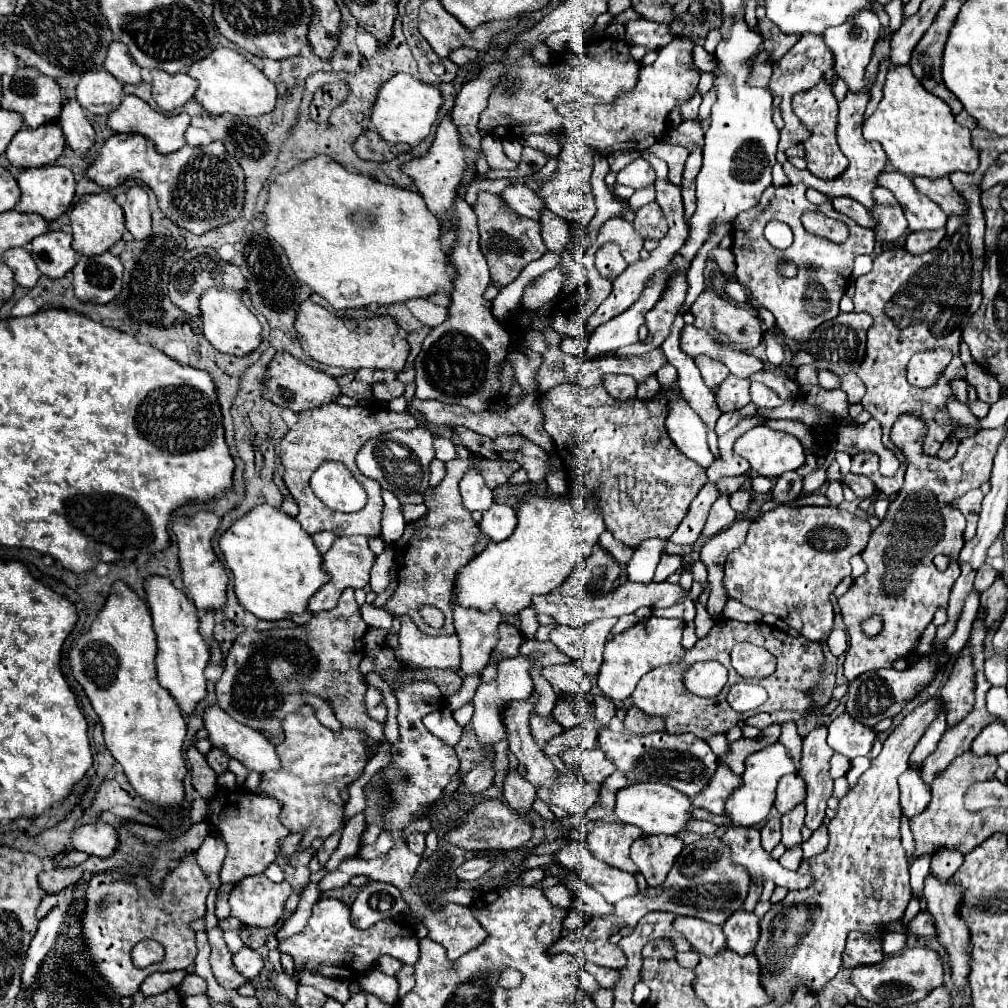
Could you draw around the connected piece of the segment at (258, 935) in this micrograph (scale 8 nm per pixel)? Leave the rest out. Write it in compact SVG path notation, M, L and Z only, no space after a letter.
M283 917L283 919L279 919L273 927L249 927L249 925L241 925L241 929L237 931L237 935L241 937L241 941L247 945L247 947L251 947L251 949L259 949L259 947L263 947L265 943L267 943L267 939L271 937L271 935L275 935L281 927L283 927L283 923L287 921L289 917Z

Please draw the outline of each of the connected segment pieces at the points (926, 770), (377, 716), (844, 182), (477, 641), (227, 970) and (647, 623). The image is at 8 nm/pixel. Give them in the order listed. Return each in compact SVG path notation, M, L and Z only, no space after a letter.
M983 707L983 709L973 709L957 727L945 731L941 741L937 743L937 749L923 761L921 777L925 779L925 783L931 783L935 775L939 775L939 771L943 771L957 755L969 751L973 739L989 723L1003 723L1003 719L991 715Z
M369 687L369 689L367 689L367 695L365 695L365 711L367 711L367 715L369 715L371 719L375 719L375 721L385 723L385 719L387 719L387 709L385 709L385 705L383 705L383 697L381 697L381 693L379 693L377 689L373 689L373 687Z
M859 91L859 93L847 93L847 97L839 103L839 127L837 127L837 141L841 151L845 151L845 157L849 159L849 167L845 175L833 179L833 181L823 181L821 183L821 193L833 195L833 197L851 197L859 201L865 209L873 211L873 189L877 187L877 177L883 173L887 155L881 149L877 141L867 141L861 135L861 125L863 125L863 113L869 103L869 91Z
M457 589L451 593L451 609L457 637L461 641L461 671L481 679L481 671L489 661L491 649L497 645L499 611L473 611L457 603Z
M219 927L207 929L207 937L209 937L209 943L211 943L209 963L211 963L211 969L213 969L217 983L223 985L223 987L231 987L231 989L245 985L247 979L243 975L239 975L239 971L235 969L233 959L231 959L233 955L231 955L231 951L227 949L227 945L221 937L221 929Z
M649 617L645 621L639 621L631 629L613 635L605 643L603 651L603 663L597 675L597 687L601 695L605 695L611 701L625 701L631 697L635 685L639 679L649 673L651 669L665 665L665 663L677 663L685 655L681 649L681 633L685 629L683 619L661 619L661 617Z

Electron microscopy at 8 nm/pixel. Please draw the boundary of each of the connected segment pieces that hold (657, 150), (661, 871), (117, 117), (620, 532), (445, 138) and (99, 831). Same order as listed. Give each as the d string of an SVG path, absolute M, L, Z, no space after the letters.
M655 143L649 149L651 155L663 159L669 165L669 181L679 185L681 183L681 173L683 173L683 165L689 157L689 149L685 147L675 147L671 143Z
M643 835L631 845L631 859L641 869L649 887L657 887L665 881L683 847L685 843L675 835Z
M125 95L123 103L109 115L109 127L115 133L139 133L151 139L161 153L173 153L185 145L189 115L163 115L145 101Z
M565 383L541 395L539 405L545 415L545 431L553 437L557 453L571 453L579 461L579 467L571 471L577 477L583 477L581 481L587 491L597 491L605 525L613 537L633 549L639 547L645 539L669 539L685 517L691 499L699 493L701 487L705 487L707 475L705 469L697 467L697 463L687 459L677 449L677 445L669 441L669 433L665 431L665 419L669 415L667 391L661 389L649 401L617 401L605 391L603 385L577 387L575 383Z
M447 115L439 127L437 127L437 137L431 145L431 151L425 155L425 157L419 157L419 159L413 159L411 163L407 163L403 167L403 171L415 181L419 193L423 193L423 199L427 203L427 207L431 209L433 215L437 215L443 223L443 231L449 231L451 229L451 223L447 219L447 209L449 205L453 205L453 195L457 191L457 185L461 183L461 177L465 173L465 155L463 155L463 149L461 149L461 141L459 141L459 133L457 133L457 127L453 125L451 121L451 115Z
M109 823L81 825L73 831L73 847L95 857L107 859L117 851L117 827Z

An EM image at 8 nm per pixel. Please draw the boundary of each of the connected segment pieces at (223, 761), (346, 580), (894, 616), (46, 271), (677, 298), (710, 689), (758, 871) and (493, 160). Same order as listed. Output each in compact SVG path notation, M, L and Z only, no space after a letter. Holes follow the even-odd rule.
M211 749L211 753L207 755L207 763L213 767L213 771L215 771L217 775L221 775L221 773L227 771L229 759L231 759L231 757L229 757L225 751L221 751L221 749Z
M363 535L357 537L339 537L335 539L335 543L331 545L331 549L323 555L323 563L325 563L325 571L331 575L329 583L325 583L311 599L309 599L309 611L317 613L317 611L325 611L325 609L333 609L341 597L341 593L351 587L351 589L361 589L369 583L369 571L371 565L375 563L375 555L367 545L369 539L365 539Z
M907 411L893 423L891 441L901 449L907 461L905 485L891 501L881 525L871 533L869 545L861 553L869 567L867 573L855 579L851 589L839 597L843 623L849 635L845 659L845 677L849 681L865 671L889 669L897 659L909 657L925 627L931 623L933 613L939 607L947 607L951 587L961 573L957 555L965 543L963 534L966 527L963 514L951 509L947 501L989 481L993 457L1005 437L1005 427L979 431L975 435L975 455L959 455L959 469L945 469L945 461L923 455L921 437L915 435L915 429L921 427L927 427L921 419L921 411ZM935 555L949 557L947 571L937 571L933 565ZM871 615L883 617L883 631L873 639L865 637L861 631L861 621Z
M49 231L31 241L33 259L39 271L51 279L65 277L77 263L77 251L71 247L71 235Z
M677 275L671 279L669 289L665 291L665 295L661 297L661 301L645 315L647 319L647 327L649 327L649 337L641 343L629 345L629 347L621 347L619 355L641 355L647 351L657 349L665 337L671 331L673 319L677 317L683 301L685 301L685 293L687 293L687 283L685 283L687 275Z
M697 663L685 675L687 689L699 697L717 695L727 683L727 669L719 663Z
M729 827L721 837L725 845L733 851L733 861L741 863L749 869L751 877L763 875L765 879L773 879L777 885L787 887L789 891L805 889L813 885L813 875L801 875L797 871L789 871L779 865L763 847L759 839L759 831L751 827Z
M485 135L481 139L481 149L485 153L485 159L489 163L491 169L515 169L517 163L513 163L505 153L503 153L503 147L501 147L501 139L493 137L493 135Z

